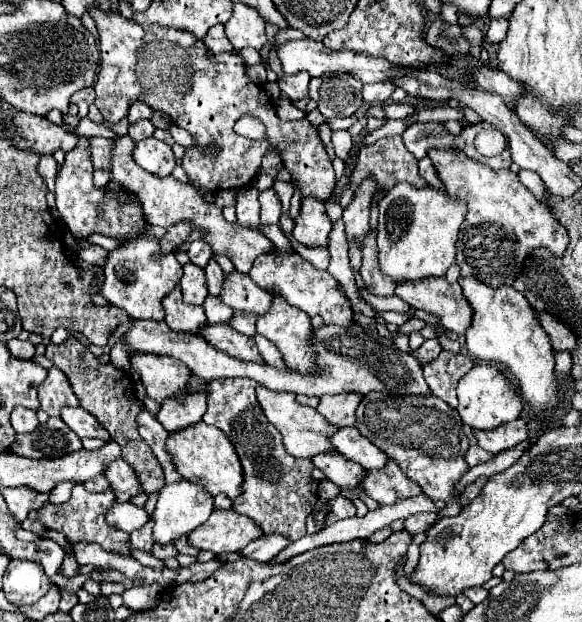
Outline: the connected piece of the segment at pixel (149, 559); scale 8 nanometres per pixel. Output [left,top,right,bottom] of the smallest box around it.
[129,544,163,568]

